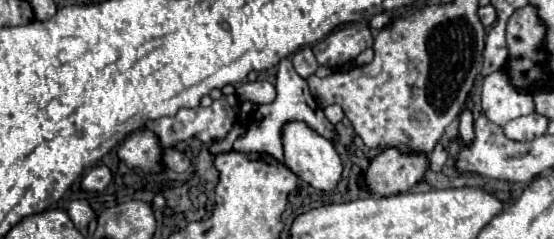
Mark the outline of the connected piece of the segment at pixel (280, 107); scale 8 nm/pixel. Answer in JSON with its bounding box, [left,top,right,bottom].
[234,59,336,161]

